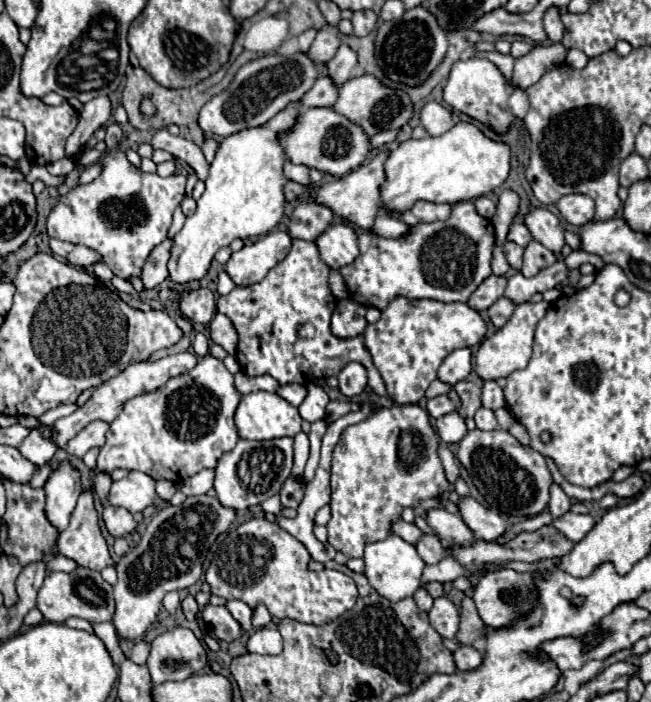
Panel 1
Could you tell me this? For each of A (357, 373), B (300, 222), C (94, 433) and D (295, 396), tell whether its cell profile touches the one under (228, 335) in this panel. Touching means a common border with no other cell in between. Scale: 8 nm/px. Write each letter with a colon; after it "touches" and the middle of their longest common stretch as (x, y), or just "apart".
A: apart
B: apart
C: apart
D: apart

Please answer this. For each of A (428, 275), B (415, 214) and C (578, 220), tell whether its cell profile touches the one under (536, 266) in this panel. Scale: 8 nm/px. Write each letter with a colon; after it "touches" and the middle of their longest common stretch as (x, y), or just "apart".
A: apart
B: apart
C: apart

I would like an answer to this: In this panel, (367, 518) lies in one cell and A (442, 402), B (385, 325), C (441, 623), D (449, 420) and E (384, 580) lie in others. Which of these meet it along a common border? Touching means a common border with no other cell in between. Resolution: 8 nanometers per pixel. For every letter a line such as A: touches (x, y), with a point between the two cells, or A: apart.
A: touches (427, 412)
B: touches (407, 404)
C: apart
D: touches (436, 431)
E: touches (374, 542)

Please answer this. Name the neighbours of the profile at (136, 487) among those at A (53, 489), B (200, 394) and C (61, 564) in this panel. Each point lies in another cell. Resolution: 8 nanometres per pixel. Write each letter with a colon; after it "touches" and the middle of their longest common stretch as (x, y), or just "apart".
A: apart
B: touches (144, 472)
C: apart

